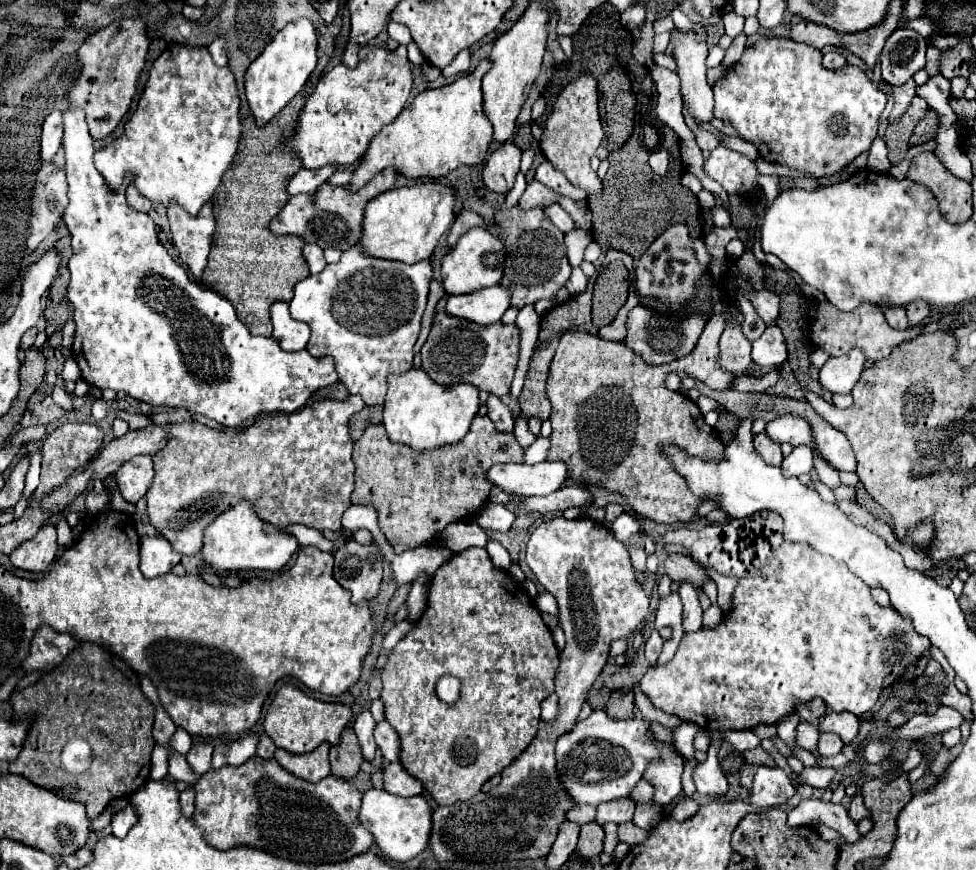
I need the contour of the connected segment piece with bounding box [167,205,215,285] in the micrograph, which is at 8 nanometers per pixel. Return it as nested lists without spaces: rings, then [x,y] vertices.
[[[171,205],[167,209],[173,243],[179,249],[181,261],[187,265],[191,275],[199,285],[203,285],[203,269],[207,267],[207,257],[215,233],[215,219],[209,207],[199,211],[199,219],[191,219],[187,211],[179,205]]]

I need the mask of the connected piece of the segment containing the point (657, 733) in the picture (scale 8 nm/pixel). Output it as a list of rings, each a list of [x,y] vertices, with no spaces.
[[[655,722],[651,723],[650,729],[655,739],[663,741],[664,743],[673,743],[672,729],[663,727]]]

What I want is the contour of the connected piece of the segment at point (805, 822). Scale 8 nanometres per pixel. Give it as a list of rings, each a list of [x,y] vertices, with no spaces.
[[[805,799],[801,801],[787,819],[789,827],[811,827],[811,825],[827,825],[839,831],[847,843],[855,843],[861,835],[857,833],[857,825],[851,821],[847,809],[843,805],[825,803],[821,799]]]

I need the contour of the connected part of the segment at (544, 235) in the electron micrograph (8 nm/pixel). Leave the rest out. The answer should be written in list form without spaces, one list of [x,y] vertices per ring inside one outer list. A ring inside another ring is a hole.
[[[517,207],[499,211],[499,213],[495,213],[495,225],[501,231],[501,243],[505,247],[505,271],[503,271],[501,285],[511,295],[511,307],[523,309],[525,305],[535,305],[541,299],[555,299],[557,291],[565,285],[565,281],[571,275],[571,267],[569,267],[569,261],[565,255],[563,233],[551,221],[547,221],[547,217],[541,213],[541,207],[529,209],[529,211],[519,211]]]

